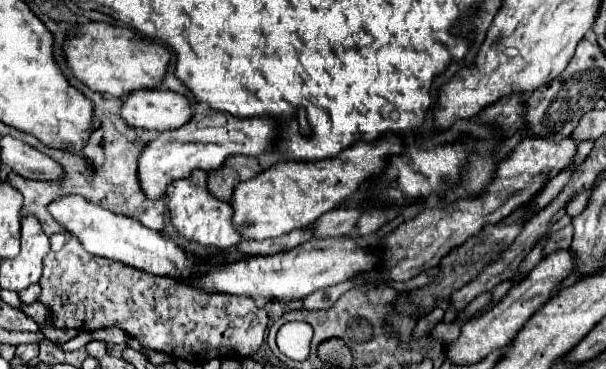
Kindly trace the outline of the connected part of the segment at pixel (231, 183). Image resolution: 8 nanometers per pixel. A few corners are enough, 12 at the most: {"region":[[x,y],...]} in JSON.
{"region":[[230,156],[208,172],[208,192],[230,202],[240,180],[260,174],[250,156]]}

